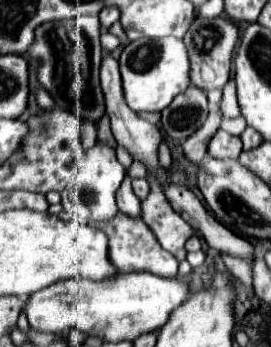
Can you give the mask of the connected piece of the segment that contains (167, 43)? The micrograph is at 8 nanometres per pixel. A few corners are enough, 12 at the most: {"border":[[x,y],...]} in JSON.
{"border":[[140,38],[120,54],[126,104],[162,112],[190,86],[178,38]]}

